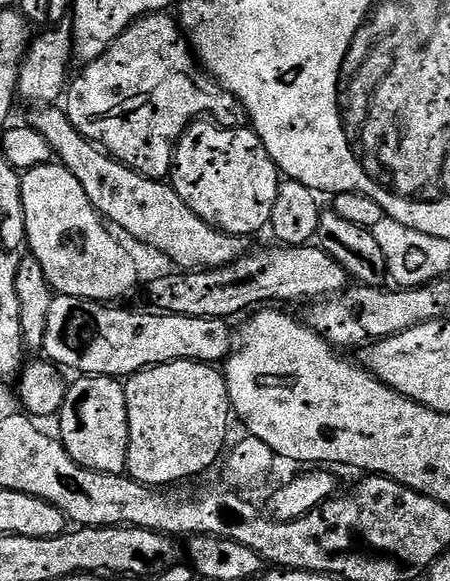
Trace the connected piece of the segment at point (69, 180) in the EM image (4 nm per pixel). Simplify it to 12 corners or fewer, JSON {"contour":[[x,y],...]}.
{"contour":[[61,164],[23,173],[30,256],[56,294],[119,303],[139,269]]}

